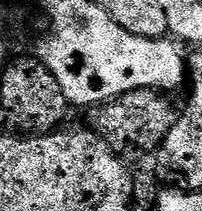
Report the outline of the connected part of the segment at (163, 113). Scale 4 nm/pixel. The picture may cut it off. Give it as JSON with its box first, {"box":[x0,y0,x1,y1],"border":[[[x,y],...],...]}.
{"box":[85,89,178,154],"border":[[[153,89],[132,90],[109,101],[91,105],[85,112],[85,124],[105,139],[109,146],[114,146],[117,154],[125,154],[124,151],[130,147],[146,153],[157,152],[178,116],[176,108],[162,95]]]}

